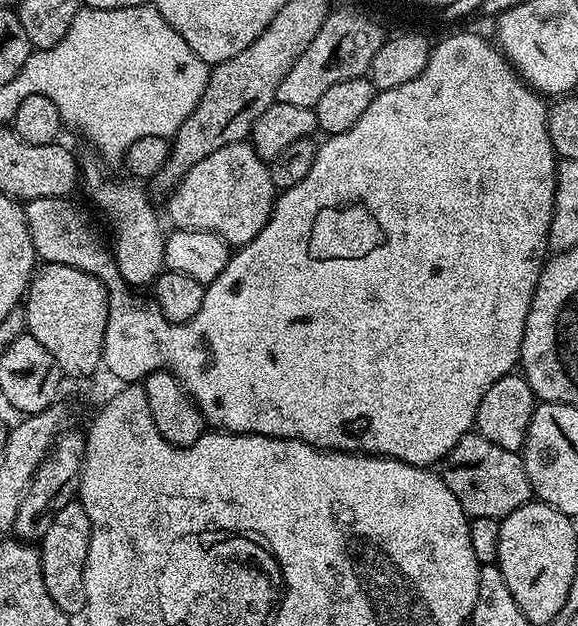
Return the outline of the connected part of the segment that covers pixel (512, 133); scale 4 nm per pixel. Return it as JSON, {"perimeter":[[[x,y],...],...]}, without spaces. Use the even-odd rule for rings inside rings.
{"perimeter":[[[462,31],[459,35],[450,35],[447,39],[440,40],[439,43],[435,42],[428,65],[422,70],[420,77],[416,77],[412,81],[404,81],[404,85],[396,85],[387,91],[378,91],[374,96],[372,105],[368,105],[368,109],[360,116],[360,121],[356,121],[356,125],[352,125],[352,129],[348,129],[339,135],[329,136],[325,140],[326,144],[323,142],[319,146],[316,161],[312,161],[312,169],[304,177],[304,181],[300,181],[300,185],[292,185],[292,189],[281,192],[275,198],[274,208],[264,225],[264,229],[260,229],[260,233],[256,233],[256,237],[252,237],[252,241],[248,241],[231,254],[228,265],[224,265],[224,273],[220,273],[220,277],[216,277],[211,283],[205,284],[206,292],[204,293],[204,301],[200,301],[200,313],[196,313],[196,317],[192,317],[186,323],[168,321],[168,317],[164,317],[164,313],[160,313],[160,305],[155,299],[149,294],[131,287],[130,284],[124,281],[124,277],[120,277],[120,269],[114,260],[111,244],[107,240],[106,243],[102,240],[101,233],[90,224],[89,217],[76,204],[69,203],[71,201],[69,198],[40,197],[39,199],[29,200],[25,204],[24,210],[35,256],[43,264],[59,263],[60,265],[68,265],[71,263],[73,267],[88,273],[92,277],[96,277],[104,285],[108,297],[108,321],[104,329],[102,367],[105,370],[110,370],[116,378],[122,379],[118,381],[126,385],[137,384],[139,381],[145,380],[146,376],[151,375],[154,371],[172,372],[180,381],[183,389],[190,394],[194,404],[201,409],[207,424],[219,431],[229,431],[232,435],[267,435],[268,437],[280,437],[281,439],[299,439],[308,445],[319,447],[321,451],[348,451],[364,455],[385,455],[388,459],[403,459],[405,463],[411,463],[413,467],[429,468],[434,465],[430,463],[441,464],[445,460],[447,453],[456,445],[456,441],[460,441],[460,437],[471,434],[478,418],[480,401],[484,397],[484,393],[488,393],[488,389],[492,389],[492,385],[496,385],[496,381],[500,381],[500,377],[511,374],[519,366],[520,349],[524,341],[524,325],[528,321],[528,309],[532,305],[532,297],[536,293],[536,281],[542,272],[542,264],[548,255],[546,242],[552,225],[554,198],[556,197],[556,185],[558,184],[560,160],[558,154],[554,151],[552,137],[548,137],[547,100],[522,80],[522,76],[510,66],[506,56],[498,50],[497,46],[489,38],[487,39],[481,39],[480,36],[473,35],[470,31]]]}

